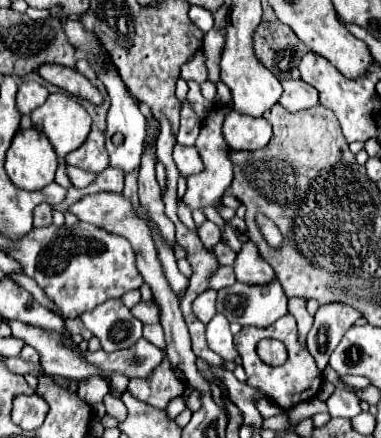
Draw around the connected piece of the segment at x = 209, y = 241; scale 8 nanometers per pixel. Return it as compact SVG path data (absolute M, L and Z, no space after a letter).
M204 222L200 228L198 228L198 236L202 240L202 244L206 246L208 252L214 250L214 246L218 244L218 226L214 222Z

